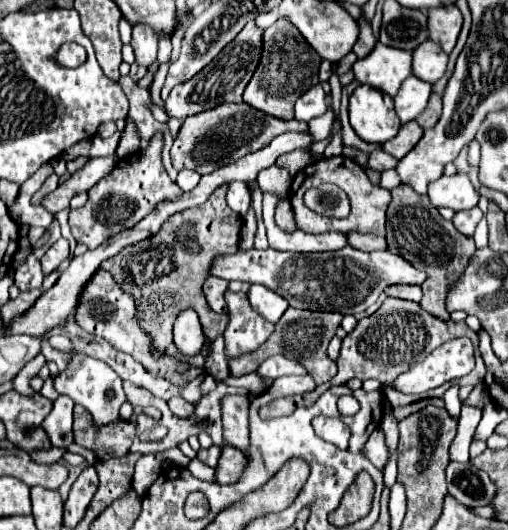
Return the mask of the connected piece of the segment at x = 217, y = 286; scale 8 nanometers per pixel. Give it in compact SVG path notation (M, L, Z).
M207 277L205 285L203 285L203 293L207 297L207 303L215 313L227 313L227 305L223 299L223 293L227 287L229 287L229 281L223 281L219 277Z

